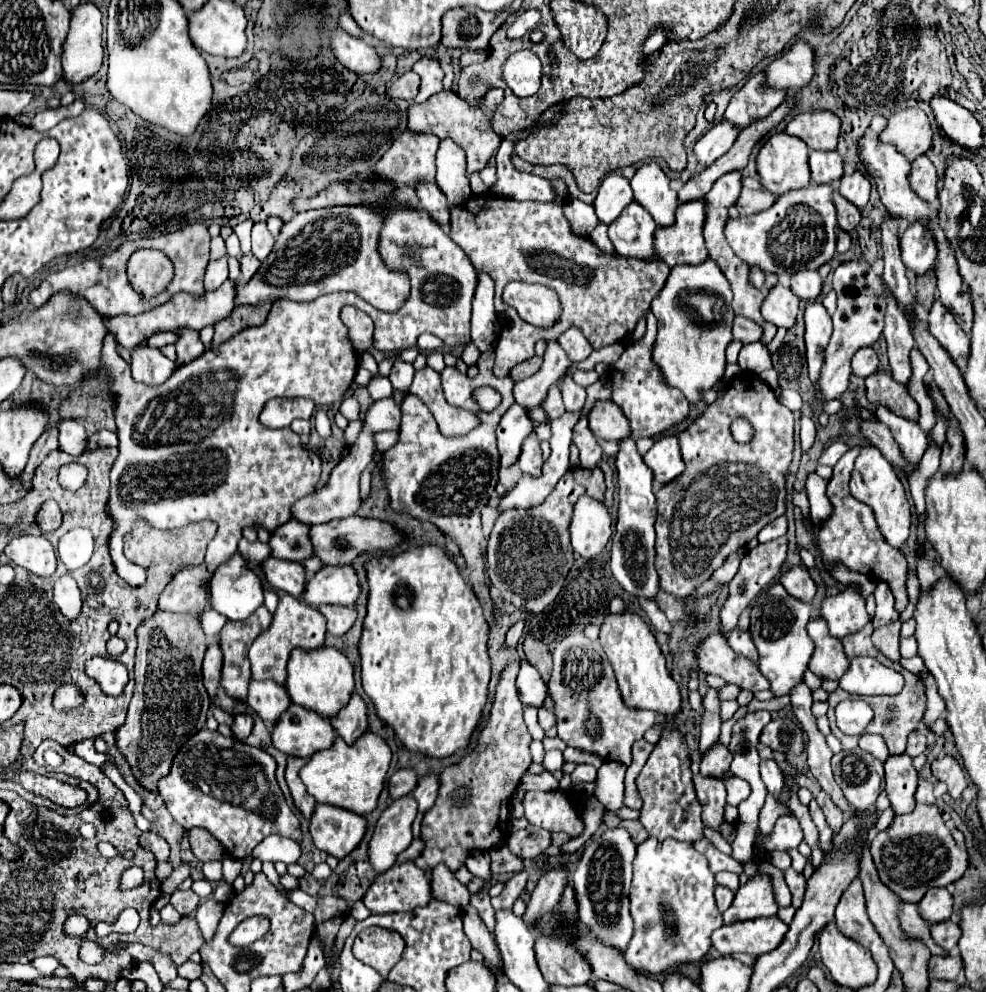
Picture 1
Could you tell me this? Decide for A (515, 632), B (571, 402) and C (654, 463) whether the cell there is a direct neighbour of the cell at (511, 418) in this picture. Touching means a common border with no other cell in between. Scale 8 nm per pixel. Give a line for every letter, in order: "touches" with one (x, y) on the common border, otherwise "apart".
A: apart
B: apart
C: apart

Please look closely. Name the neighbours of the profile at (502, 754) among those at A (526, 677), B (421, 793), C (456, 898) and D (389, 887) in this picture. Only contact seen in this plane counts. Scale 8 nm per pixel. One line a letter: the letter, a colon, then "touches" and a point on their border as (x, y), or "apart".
A: touches (516, 686)
B: touches (436, 796)
C: touches (444, 865)
D: touches (419, 868)

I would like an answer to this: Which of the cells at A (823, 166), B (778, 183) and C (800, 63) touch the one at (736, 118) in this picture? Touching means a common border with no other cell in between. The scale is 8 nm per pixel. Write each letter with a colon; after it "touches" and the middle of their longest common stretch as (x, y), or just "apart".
A: apart
B: apart
C: touches (771, 87)

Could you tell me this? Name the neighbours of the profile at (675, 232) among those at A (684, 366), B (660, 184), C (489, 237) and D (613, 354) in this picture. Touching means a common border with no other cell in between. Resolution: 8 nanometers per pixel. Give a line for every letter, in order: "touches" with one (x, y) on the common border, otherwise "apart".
A: touches (689, 263)
B: touches (674, 218)
C: touches (663, 263)
D: apart

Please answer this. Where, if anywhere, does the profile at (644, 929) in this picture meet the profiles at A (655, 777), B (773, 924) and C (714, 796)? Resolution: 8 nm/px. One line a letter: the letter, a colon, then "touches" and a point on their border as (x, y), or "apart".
A: touches (671, 837)
B: touches (713, 933)
C: apart

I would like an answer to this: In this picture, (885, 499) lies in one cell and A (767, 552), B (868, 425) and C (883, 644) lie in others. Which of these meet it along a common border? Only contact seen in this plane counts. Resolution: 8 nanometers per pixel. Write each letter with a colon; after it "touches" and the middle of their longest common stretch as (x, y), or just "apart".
A: apart
B: touches (882, 455)
C: apart

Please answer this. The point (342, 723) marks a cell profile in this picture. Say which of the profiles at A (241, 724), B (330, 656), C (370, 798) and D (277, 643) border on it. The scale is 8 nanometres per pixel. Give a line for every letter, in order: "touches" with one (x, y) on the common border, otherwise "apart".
A: apart
B: touches (344, 706)
C: touches (351, 742)
D: apart

